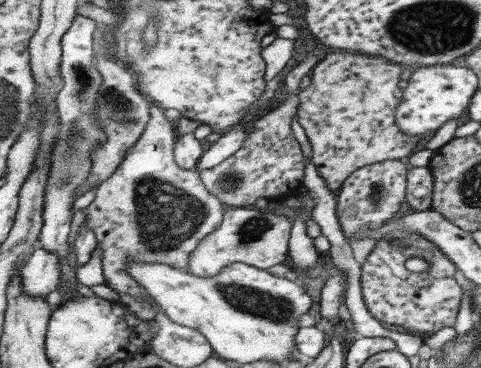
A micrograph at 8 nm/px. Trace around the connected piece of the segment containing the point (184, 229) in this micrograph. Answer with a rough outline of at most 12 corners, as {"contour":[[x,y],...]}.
{"contour":[[151,120],[101,182],[82,227],[106,285],[152,296],[129,262],[189,268],[225,218],[201,171],[175,158],[176,126]]}

